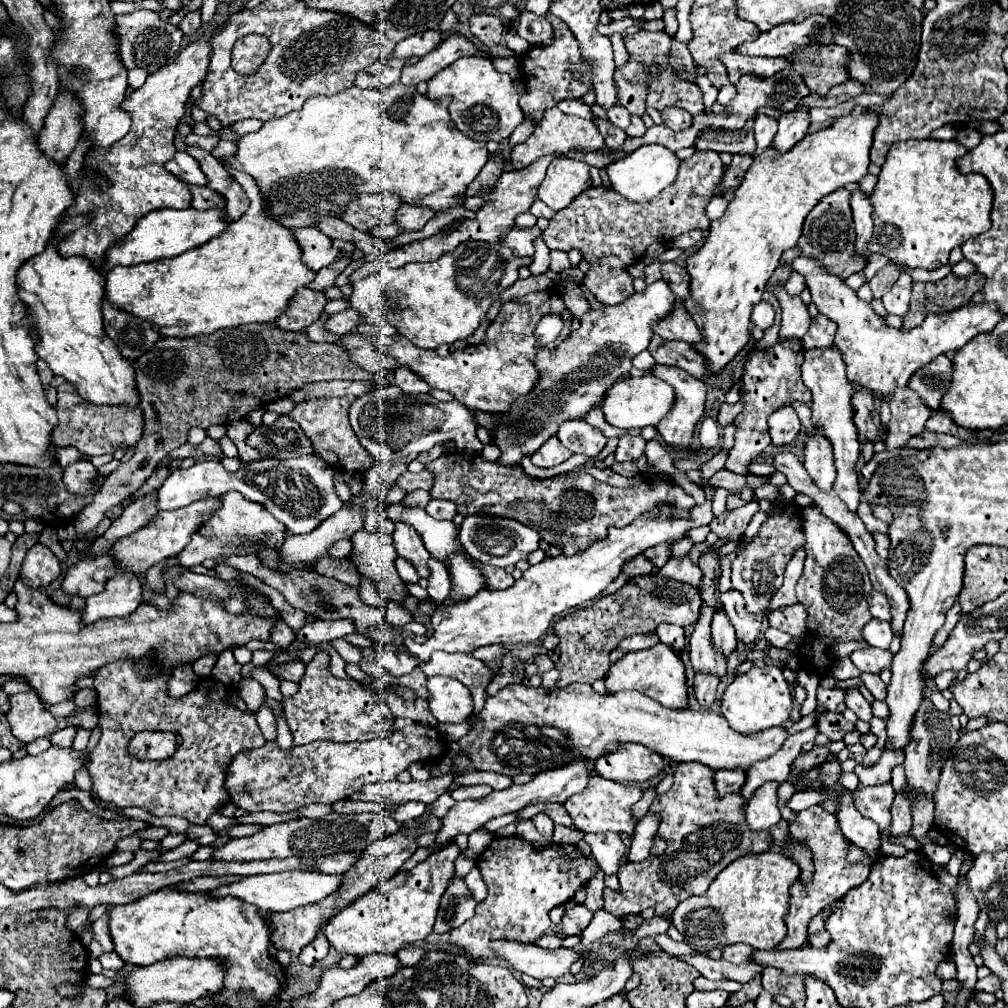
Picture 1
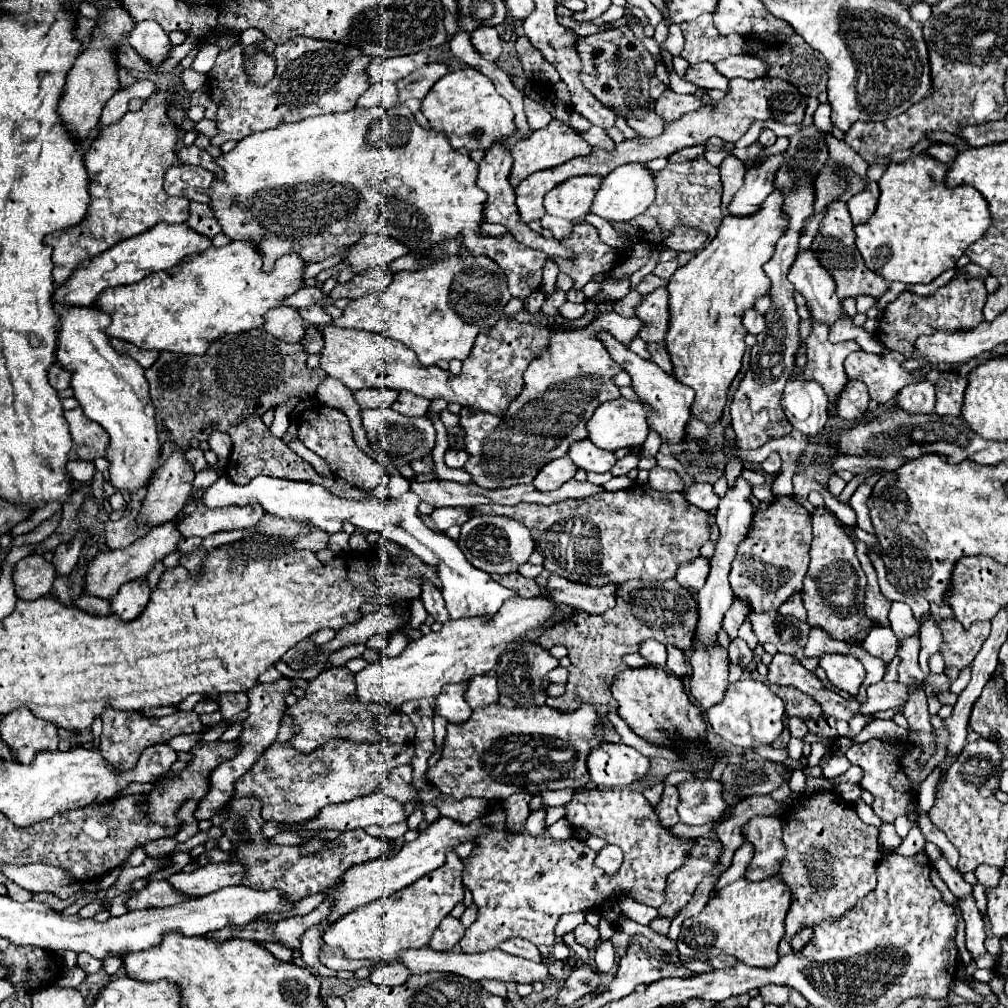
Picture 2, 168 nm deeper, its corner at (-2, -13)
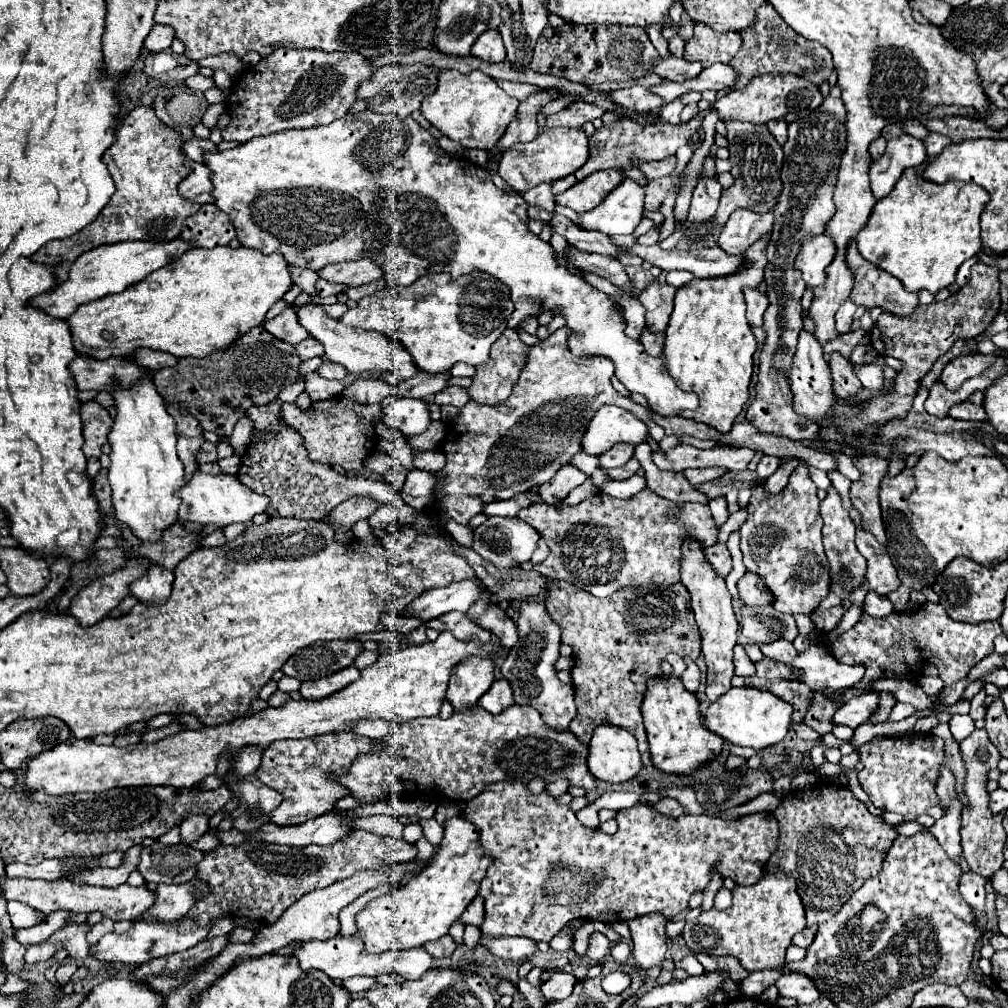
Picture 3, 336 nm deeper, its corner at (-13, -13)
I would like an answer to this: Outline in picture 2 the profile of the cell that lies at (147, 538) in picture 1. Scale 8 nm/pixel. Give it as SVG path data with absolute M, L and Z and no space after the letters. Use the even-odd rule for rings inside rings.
M168 521L168 523L162 523L162 525L154 527L146 537L134 541L130 547L124 547L124 549L118 549L118 551L98 553L96 559L88 565L84 591L88 595L94 595L94 597L112 599L124 583L134 581L138 577L146 577L150 573L150 569L154 567L154 563L162 561L168 553L176 551L178 549L178 541L180 541L180 533L176 529L176 523Z

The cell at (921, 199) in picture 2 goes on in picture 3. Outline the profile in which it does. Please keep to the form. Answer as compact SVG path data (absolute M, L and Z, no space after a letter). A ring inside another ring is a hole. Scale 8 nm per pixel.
M927 161L919 167L905 169L901 179L895 183L893 191L885 199L875 203L869 221L857 233L857 249L863 253L863 257L897 277L911 293L917 293L919 289L929 289L931 293L937 293L939 289L949 287L955 281L955 273L961 267L961 263L975 257L981 251L979 217L985 205L989 203L989 193L979 185L961 185L961 181L937 185L933 181L927 181L923 177L925 165Z

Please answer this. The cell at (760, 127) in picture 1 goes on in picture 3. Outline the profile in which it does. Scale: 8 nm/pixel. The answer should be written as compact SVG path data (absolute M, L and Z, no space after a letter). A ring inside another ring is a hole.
M769 121L767 127L769 127L769 131L773 133L773 137L775 137L781 145L785 145L785 141L787 141L787 123L785 123L785 121Z

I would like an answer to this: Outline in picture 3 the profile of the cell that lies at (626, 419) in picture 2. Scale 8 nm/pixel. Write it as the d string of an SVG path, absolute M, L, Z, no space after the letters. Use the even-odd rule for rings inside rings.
M603 405L595 413L593 421L589 421L583 451L591 455L601 455L601 451L611 449L615 443L629 443L629 445L645 443L647 435L649 435L647 425L633 413L617 405Z

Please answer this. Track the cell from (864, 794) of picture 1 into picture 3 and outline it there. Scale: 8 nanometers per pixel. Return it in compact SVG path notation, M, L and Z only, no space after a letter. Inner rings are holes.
M903 735L903 737L875 737L873 741L865 743L859 747L861 753L861 763L865 765L863 771L859 771L859 783L863 791L869 795L871 803L875 807L883 807L885 811L893 811L903 815L907 821L915 821L919 815L931 815L931 817L941 817L943 809L937 805L937 795L935 795L935 783L937 783L937 773L939 765L945 755L945 741L933 735Z

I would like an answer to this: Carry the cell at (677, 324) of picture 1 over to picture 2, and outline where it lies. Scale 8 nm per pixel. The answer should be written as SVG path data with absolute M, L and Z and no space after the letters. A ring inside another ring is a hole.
M666 287L656 289L650 295L642 297L642 301L636 305L634 311L640 317L640 321L644 321L638 335L646 343L664 345L664 337L666 337L666 331L668 331L668 319L670 319Z

